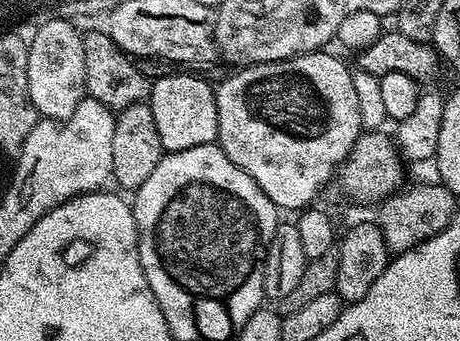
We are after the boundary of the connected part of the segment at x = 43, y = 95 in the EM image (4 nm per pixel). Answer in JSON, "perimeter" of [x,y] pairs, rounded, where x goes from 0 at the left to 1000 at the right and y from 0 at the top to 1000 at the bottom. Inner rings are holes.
{"perimeter":[[[109,67],[104,79],[89,85],[72,135],[67,170],[59,170],[59,252],[63,255],[63,284],[76,311],[83,343],[102,352],[143,355],[154,334],[174,311],[178,293],[187,290],[185,267],[185,205],[180,188],[180,123],[178,97],[167,94],[165,67],[143,76],[137,67]]]}

